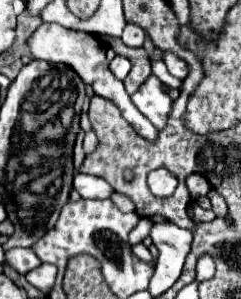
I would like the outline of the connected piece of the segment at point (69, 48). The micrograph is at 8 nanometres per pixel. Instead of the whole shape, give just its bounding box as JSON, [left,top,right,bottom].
[28,23,158,141]

